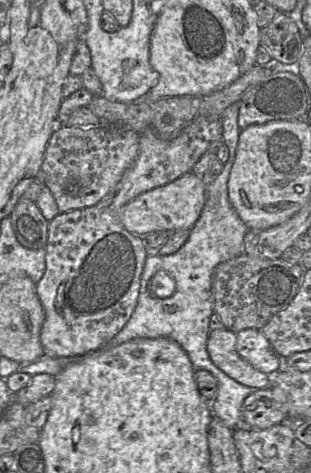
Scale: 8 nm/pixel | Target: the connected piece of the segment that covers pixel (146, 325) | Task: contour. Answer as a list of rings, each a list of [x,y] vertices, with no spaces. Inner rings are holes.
[[[235,102],[228,106],[221,115],[222,142],[229,150],[228,161],[224,164],[221,173],[215,176],[207,187],[206,203],[200,217],[192,227],[188,239],[173,254],[147,255],[141,275],[137,305],[128,322],[107,346],[117,346],[137,338],[165,337],[175,341],[187,353],[195,369],[207,370],[217,379],[218,389],[210,403],[213,415],[221,419],[231,430],[251,430],[242,420],[241,408],[245,398],[254,389],[225,374],[212,362],[207,352],[209,321],[214,313],[213,272],[220,263],[243,253],[244,237],[249,230],[228,199],[228,180],[235,161],[241,131],[238,127],[239,106],[239,102]],[[158,271],[165,271],[174,280],[175,290],[168,297],[154,296],[150,292],[150,281]]]

